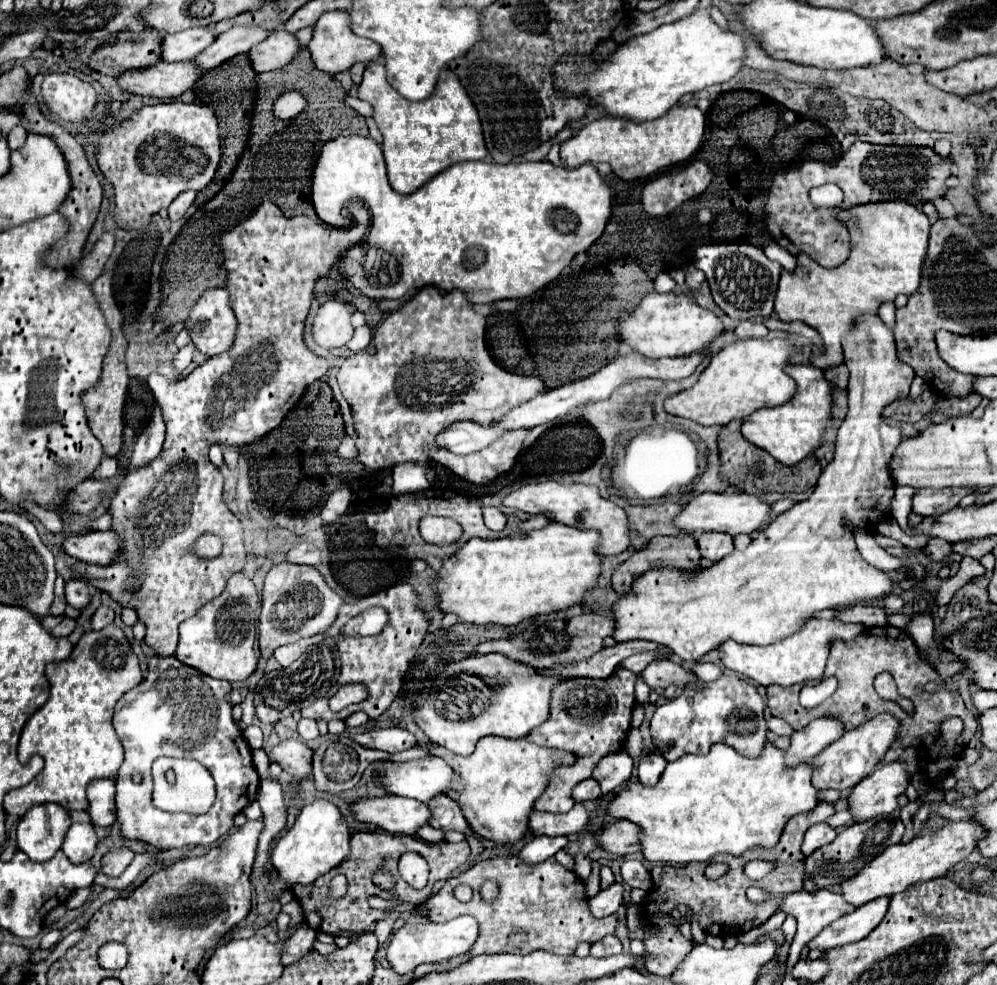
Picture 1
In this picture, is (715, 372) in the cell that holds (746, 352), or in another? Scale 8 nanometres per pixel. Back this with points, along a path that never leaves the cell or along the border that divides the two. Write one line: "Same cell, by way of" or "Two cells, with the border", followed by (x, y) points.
Same cell, by way of (730, 365)

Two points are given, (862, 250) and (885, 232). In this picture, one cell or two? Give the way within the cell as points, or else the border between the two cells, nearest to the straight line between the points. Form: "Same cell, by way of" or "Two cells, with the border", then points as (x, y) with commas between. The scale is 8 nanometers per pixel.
Same cell, by way of (873, 242)

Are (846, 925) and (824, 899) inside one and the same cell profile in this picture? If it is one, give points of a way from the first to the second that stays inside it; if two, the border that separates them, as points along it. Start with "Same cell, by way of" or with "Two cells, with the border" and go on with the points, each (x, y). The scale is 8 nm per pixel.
Two cells, with the border (808, 945), (811, 940), (815, 939), (815, 936), (821, 933), (823, 928), (832, 924), (841, 916), (854, 912), (856, 907)

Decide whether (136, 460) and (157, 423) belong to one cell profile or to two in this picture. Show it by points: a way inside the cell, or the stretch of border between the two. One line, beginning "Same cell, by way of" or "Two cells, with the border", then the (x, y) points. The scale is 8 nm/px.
Same cell, by way of (148, 454)

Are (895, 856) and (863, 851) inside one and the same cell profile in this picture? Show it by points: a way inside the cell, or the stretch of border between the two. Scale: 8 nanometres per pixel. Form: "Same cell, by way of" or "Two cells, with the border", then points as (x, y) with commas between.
Two cells, with the border (837, 890), (838, 885), (842, 881), (858, 875), (885, 848), (901, 843)

